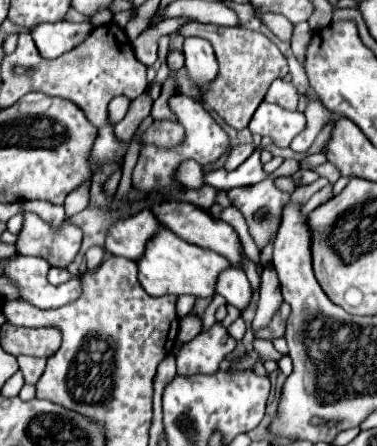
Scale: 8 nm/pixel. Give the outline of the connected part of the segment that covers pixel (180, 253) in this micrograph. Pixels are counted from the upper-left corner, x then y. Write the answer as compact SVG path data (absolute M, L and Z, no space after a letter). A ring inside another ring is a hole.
M163 229L147 243L145 255L137 261L137 265L139 265L139 283L153 297L171 293L177 297L193 295L193 297L205 299L205 297L215 295L217 277L221 275L221 269L229 267L229 261L215 251L191 245L191 243L179 239L169 229Z

